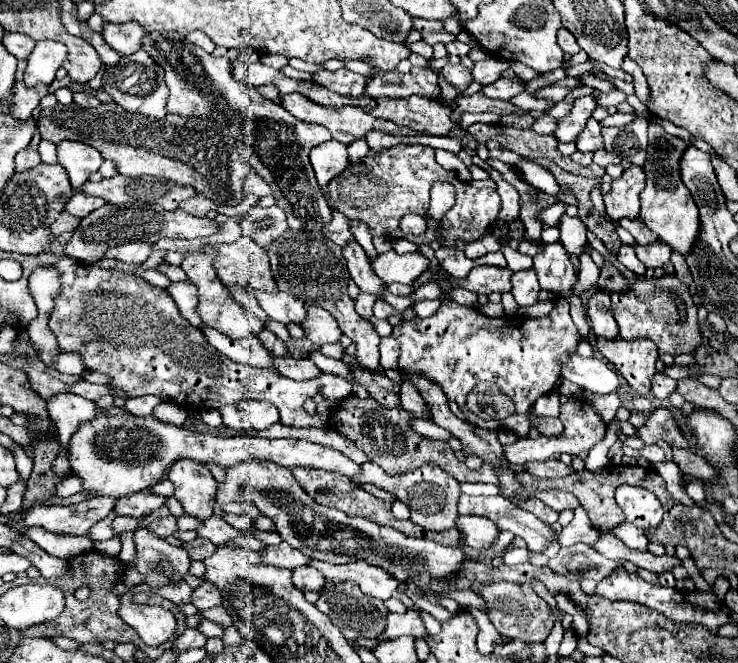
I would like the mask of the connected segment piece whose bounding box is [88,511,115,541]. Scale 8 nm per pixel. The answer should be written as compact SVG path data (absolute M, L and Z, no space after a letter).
M112 511L104 521L98 521L88 533L90 533L90 537L94 539L94 541L104 541L104 539L110 539L114 533L112 533L111 523L115 518L115 514Z

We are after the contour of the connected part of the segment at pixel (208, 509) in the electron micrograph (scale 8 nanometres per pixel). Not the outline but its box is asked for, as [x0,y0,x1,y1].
[168,459,216,519]

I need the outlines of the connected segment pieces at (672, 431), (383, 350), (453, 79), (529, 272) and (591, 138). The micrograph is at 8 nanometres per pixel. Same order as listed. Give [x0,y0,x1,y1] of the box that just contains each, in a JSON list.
[[638,407,690,449],[380,337,400,369],[442,63,474,91],[512,267,540,307],[576,117,604,153]]

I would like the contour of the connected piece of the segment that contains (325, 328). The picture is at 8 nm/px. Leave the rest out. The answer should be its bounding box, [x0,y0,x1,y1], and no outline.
[288,305,342,357]

